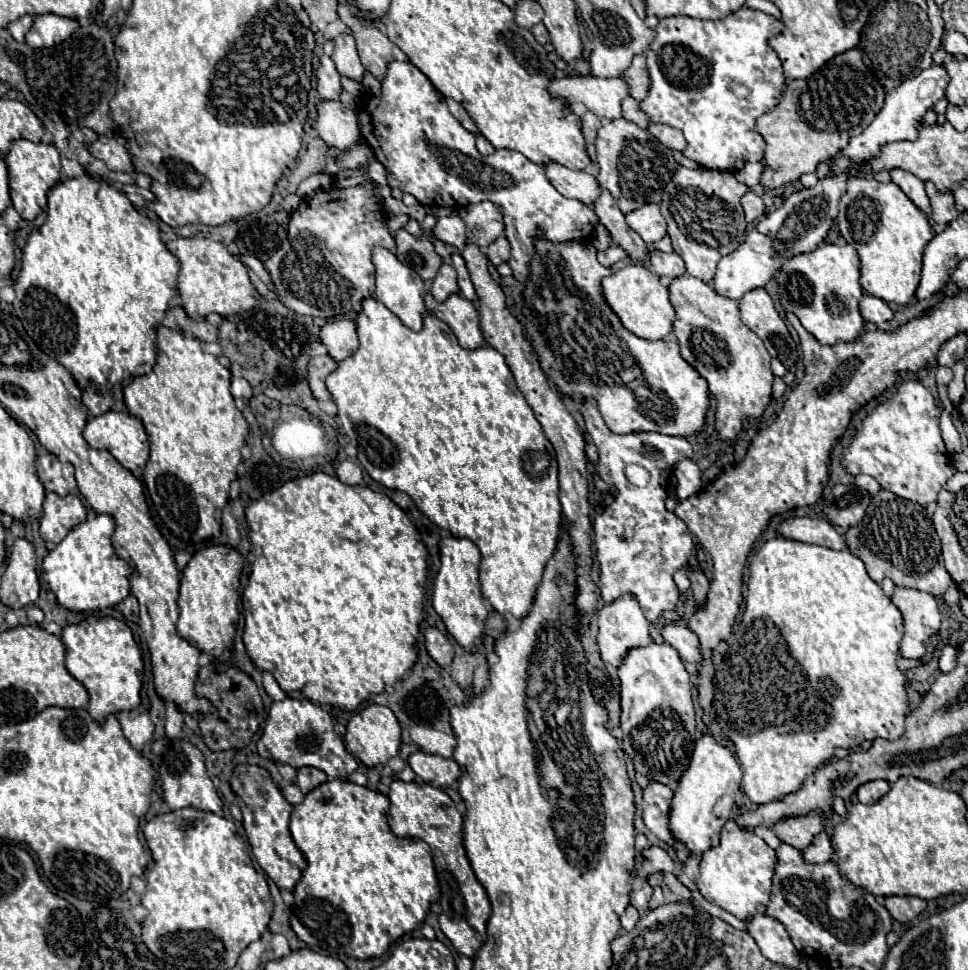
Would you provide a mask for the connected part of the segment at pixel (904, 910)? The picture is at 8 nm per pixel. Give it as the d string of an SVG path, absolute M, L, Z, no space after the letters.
M887 896L883 898L883 906L897 922L911 922L925 910L927 902L915 896Z

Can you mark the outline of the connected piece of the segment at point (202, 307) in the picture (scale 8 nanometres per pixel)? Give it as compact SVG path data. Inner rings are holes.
M177 238L165 246L181 264L177 290L183 300L181 306L189 318L205 318L213 312L219 316L231 316L255 306L255 286L249 280L247 268L233 258L221 242L209 238Z

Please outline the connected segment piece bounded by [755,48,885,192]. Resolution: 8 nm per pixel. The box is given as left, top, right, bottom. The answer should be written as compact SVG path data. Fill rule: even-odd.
M857 48L837 54L807 80L791 80L789 86L785 86L783 90L781 102L771 112L763 114L755 124L755 132L761 134L767 144L761 160L765 170L761 174L759 184L769 192L773 188L781 188L785 184L799 180L801 174L815 172L819 162L827 162L835 158L839 150L843 150L853 136L865 130L865 124L871 124L871 120L877 116L877 112L883 106L883 98L885 98L885 90L875 82L873 74L863 64L861 52Z

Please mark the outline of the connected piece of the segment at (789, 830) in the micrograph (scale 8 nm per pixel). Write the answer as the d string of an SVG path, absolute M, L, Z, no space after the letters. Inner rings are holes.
M809 812L805 816L789 816L789 818L779 820L777 824L771 826L771 832L781 842L785 842L797 850L805 850L817 834L825 832L825 826L817 812Z

